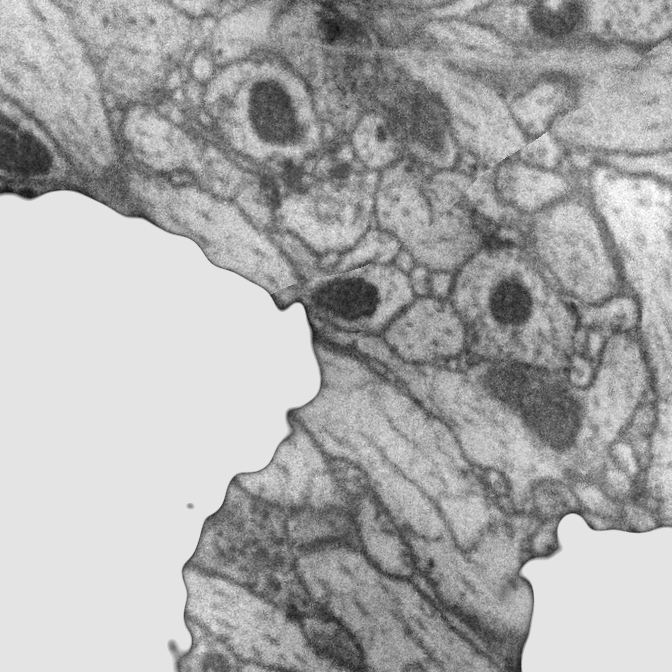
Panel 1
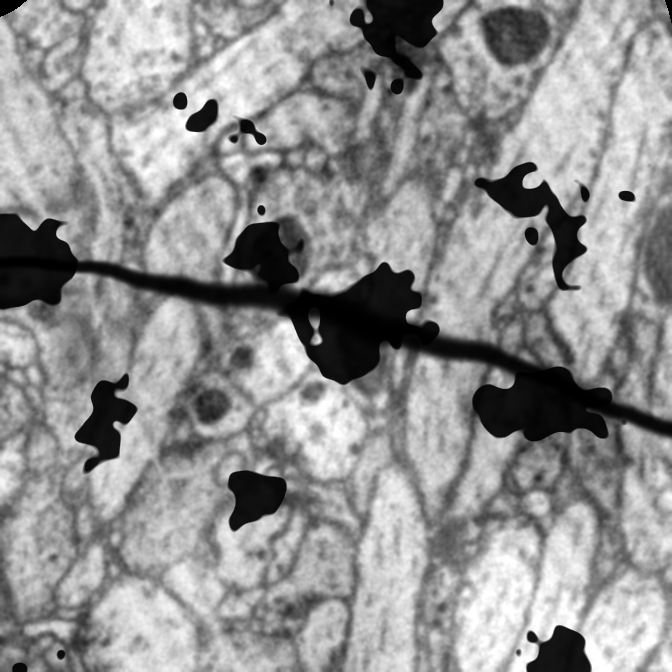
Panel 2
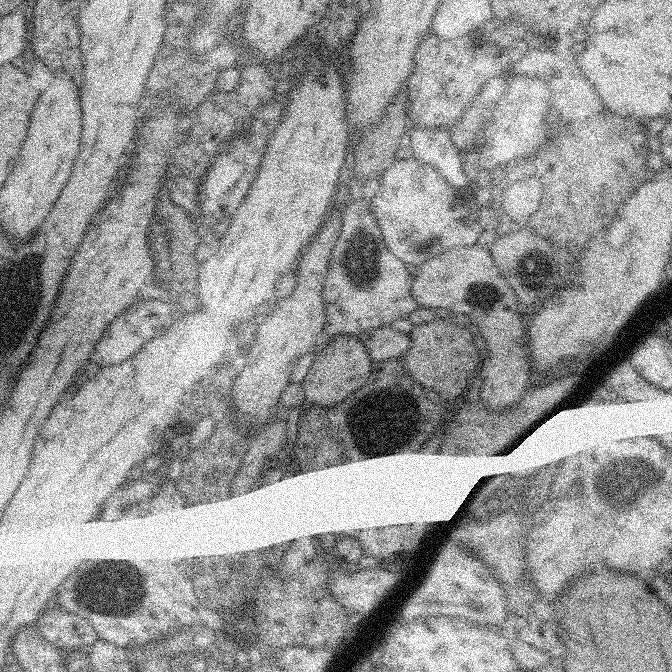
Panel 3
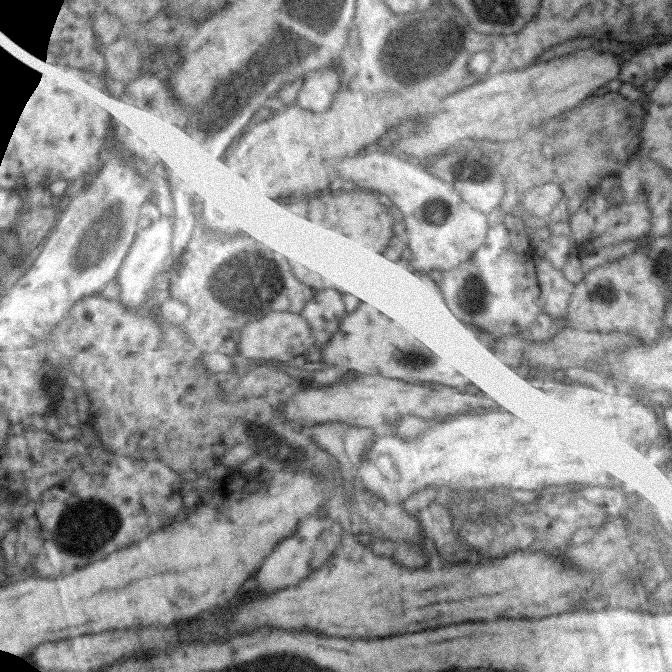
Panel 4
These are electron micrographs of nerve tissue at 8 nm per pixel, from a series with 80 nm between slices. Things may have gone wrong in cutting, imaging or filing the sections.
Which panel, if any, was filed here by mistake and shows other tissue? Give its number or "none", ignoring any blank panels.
none

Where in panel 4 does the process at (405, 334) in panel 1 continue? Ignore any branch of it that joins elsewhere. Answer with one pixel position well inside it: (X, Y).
(278, 337)

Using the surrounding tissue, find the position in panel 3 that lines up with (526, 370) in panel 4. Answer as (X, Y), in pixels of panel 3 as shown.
(355, 152)

